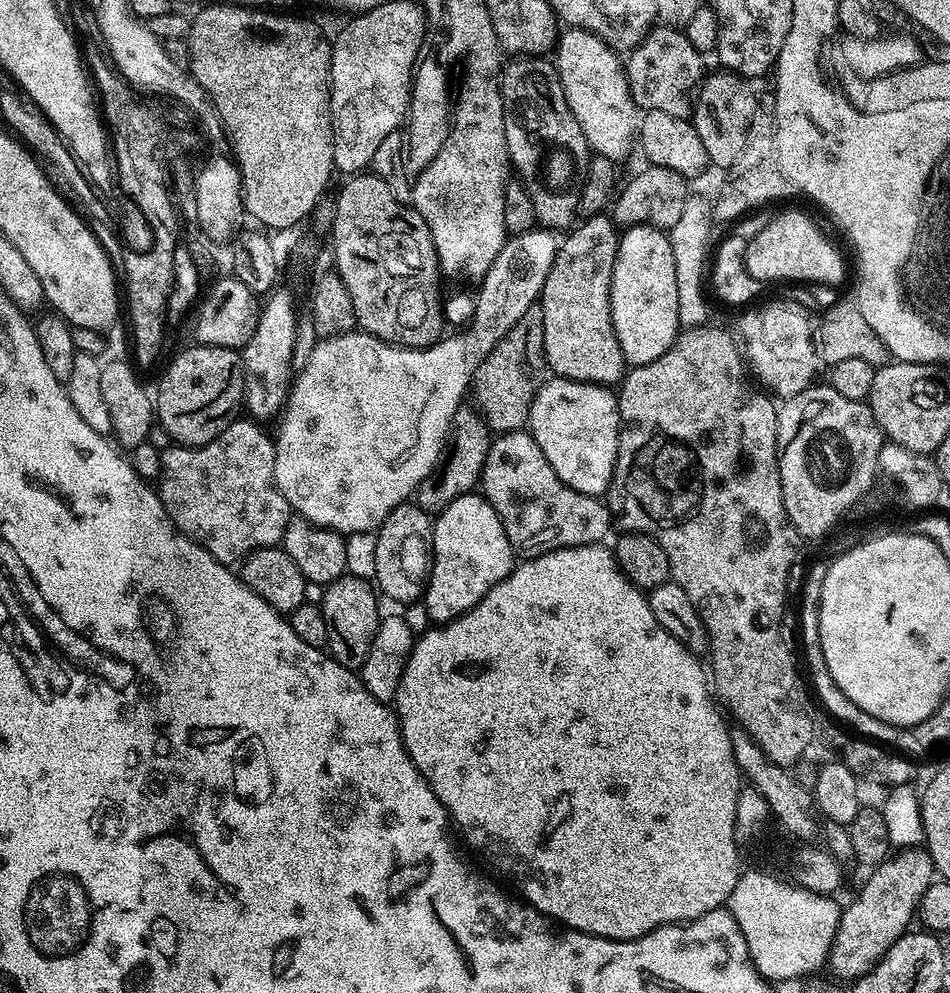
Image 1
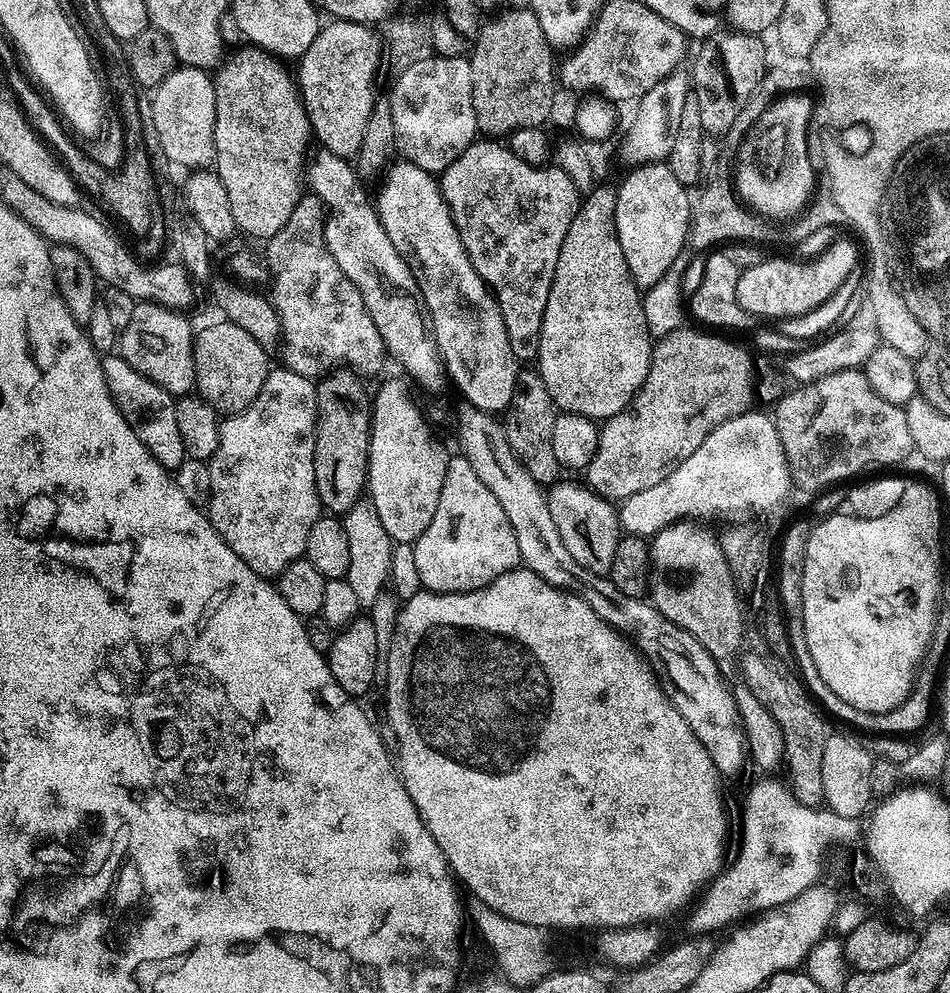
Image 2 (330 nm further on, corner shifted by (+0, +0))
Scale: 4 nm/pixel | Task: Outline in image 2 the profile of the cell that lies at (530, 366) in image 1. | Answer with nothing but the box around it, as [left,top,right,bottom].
[506,371,562,486]

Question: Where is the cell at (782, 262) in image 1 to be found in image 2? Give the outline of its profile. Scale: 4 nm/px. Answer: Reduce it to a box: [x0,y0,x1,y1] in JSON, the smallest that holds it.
[736,238,860,322]

